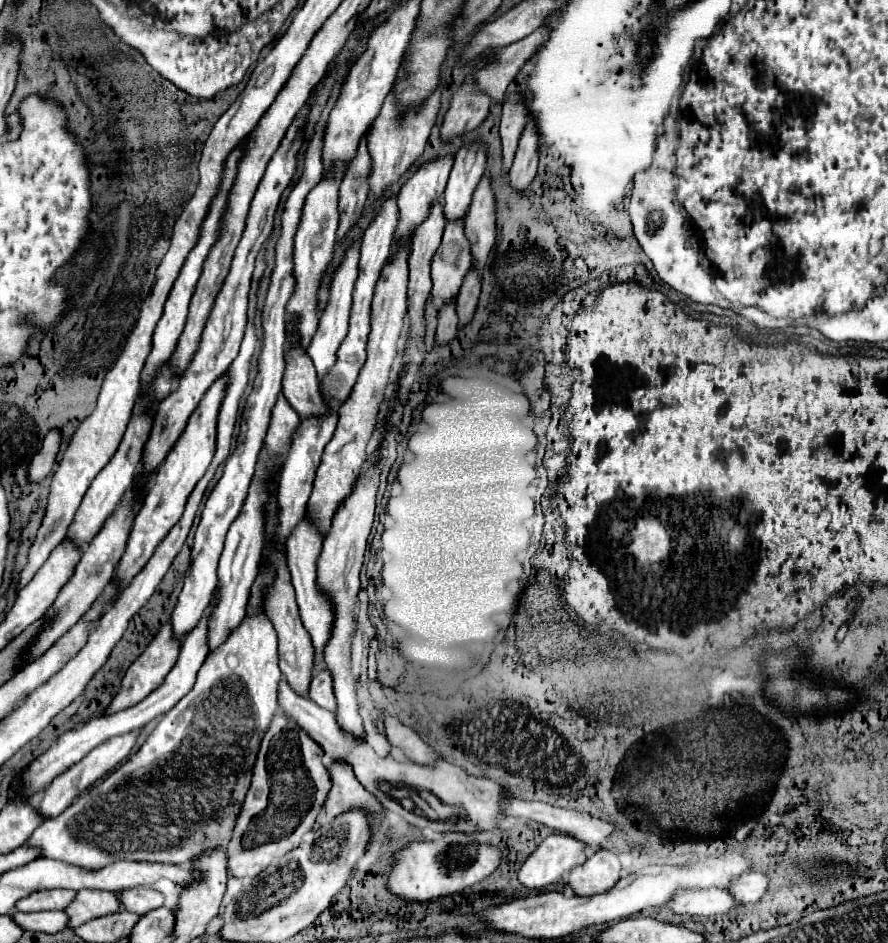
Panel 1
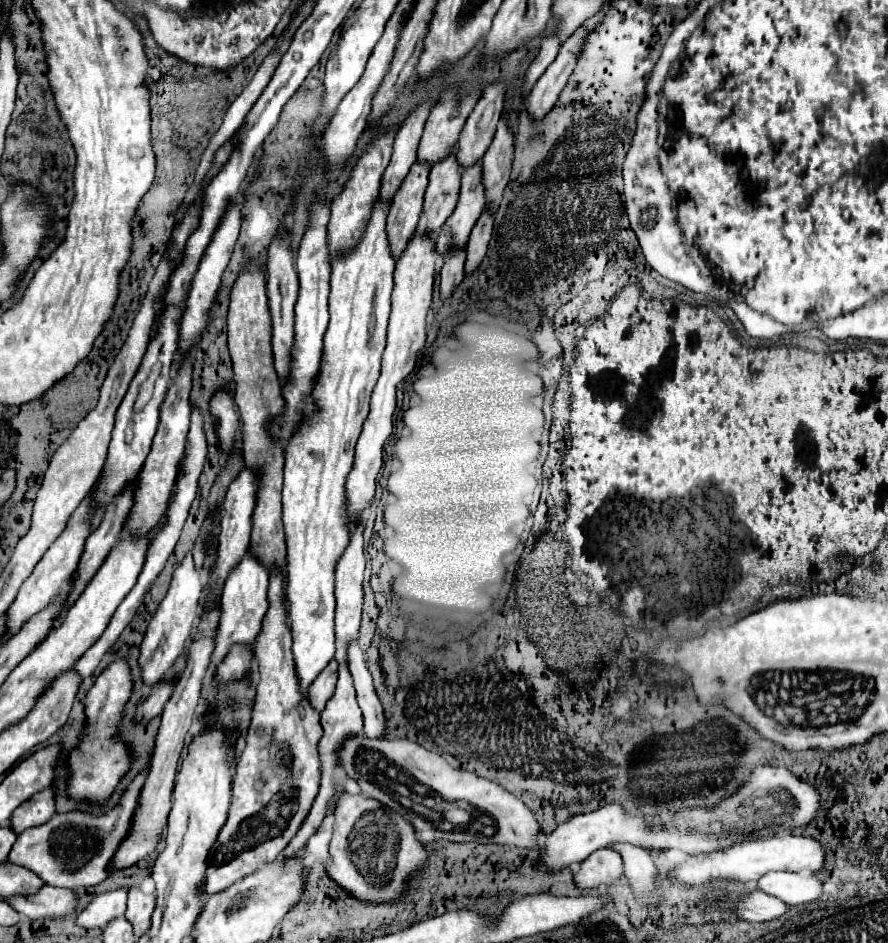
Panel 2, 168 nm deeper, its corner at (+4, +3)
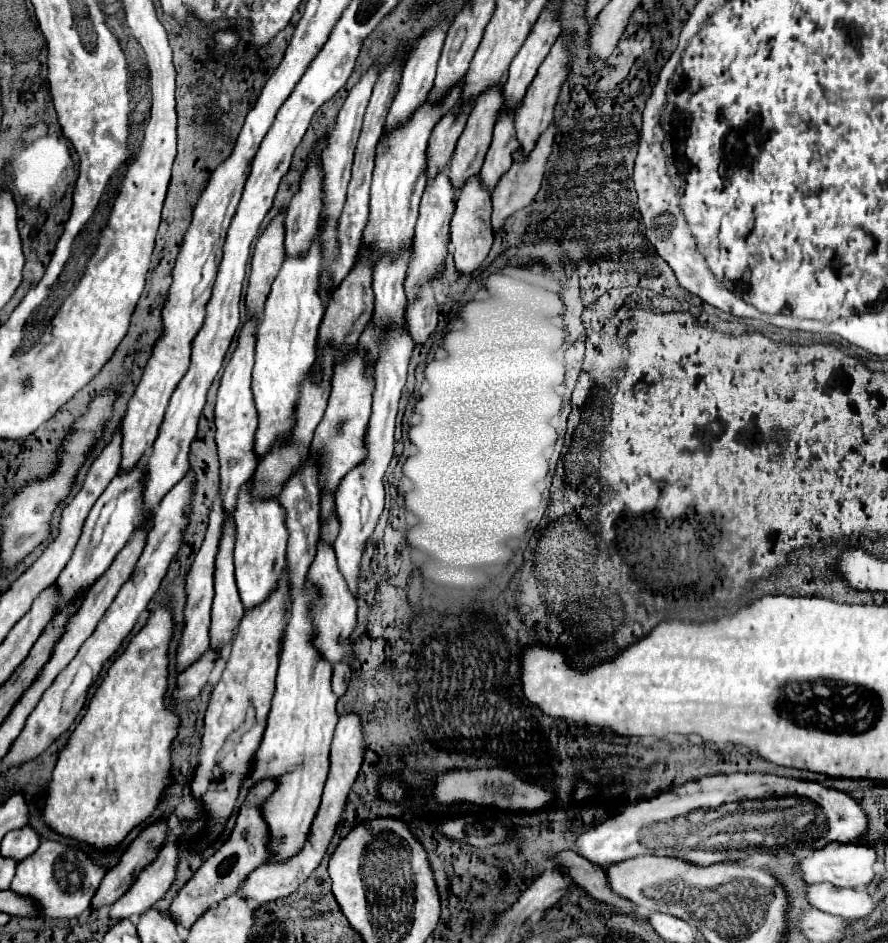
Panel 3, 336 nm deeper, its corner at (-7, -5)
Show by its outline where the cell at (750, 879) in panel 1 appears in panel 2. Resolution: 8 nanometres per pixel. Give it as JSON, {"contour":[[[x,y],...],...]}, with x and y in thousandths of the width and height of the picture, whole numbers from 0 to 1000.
{"contour":[[[880,924],[880,926],[864,926],[855,932],[855,943],[864,949],[877,951],[884,958],[902,960],[916,958],[927,949],[927,934],[913,926],[895,926],[895,924]]]}

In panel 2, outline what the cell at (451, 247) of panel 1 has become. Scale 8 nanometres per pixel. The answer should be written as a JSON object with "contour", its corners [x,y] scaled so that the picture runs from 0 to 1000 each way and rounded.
{"contour":[[[537,171],[530,177],[524,177],[519,183],[519,205],[515,220],[510,228],[503,232],[499,239],[494,251],[492,251],[492,262],[499,268],[503,264],[503,258],[508,258],[508,247],[512,253],[528,253],[530,241],[539,232],[544,220],[546,220],[546,196],[544,196],[544,179],[542,173]]]}

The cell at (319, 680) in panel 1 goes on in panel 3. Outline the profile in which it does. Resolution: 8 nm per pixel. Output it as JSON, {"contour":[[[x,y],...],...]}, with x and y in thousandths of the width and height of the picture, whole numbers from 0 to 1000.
{"contour":[[[381,703],[376,705],[376,716],[374,716],[374,733],[378,739],[385,739],[392,731],[392,722],[394,722],[394,707],[390,703]]]}

